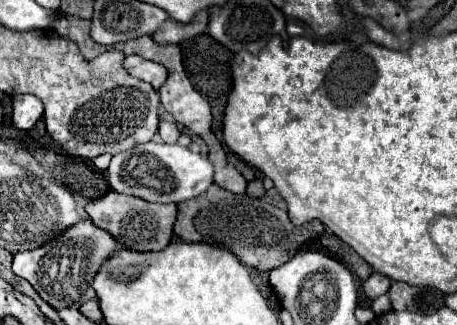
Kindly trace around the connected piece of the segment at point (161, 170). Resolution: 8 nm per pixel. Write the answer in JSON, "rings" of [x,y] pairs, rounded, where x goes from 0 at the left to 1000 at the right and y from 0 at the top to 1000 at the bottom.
{"rings":[[[330,431],[252,474],[234,517],[234,560],[243,585],[313,609],[322,622],[392,628],[444,597],[466,566],[466,511],[449,480],[427,474],[414,455]]]}

